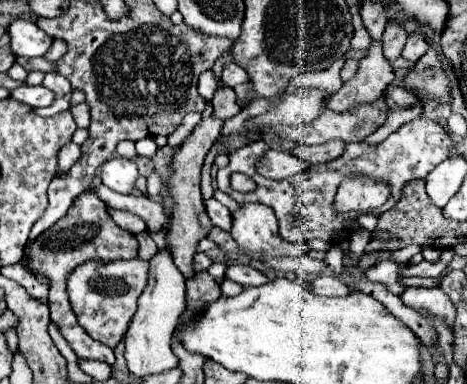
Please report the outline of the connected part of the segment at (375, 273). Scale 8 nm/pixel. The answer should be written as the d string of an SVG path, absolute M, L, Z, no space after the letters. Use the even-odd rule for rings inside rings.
M379 261L375 263L373 267L369 267L365 271L365 275L371 279L371 281L377 281L377 283L383 283L393 295L401 295L405 285L401 285L401 277L399 277L399 267L395 261Z

